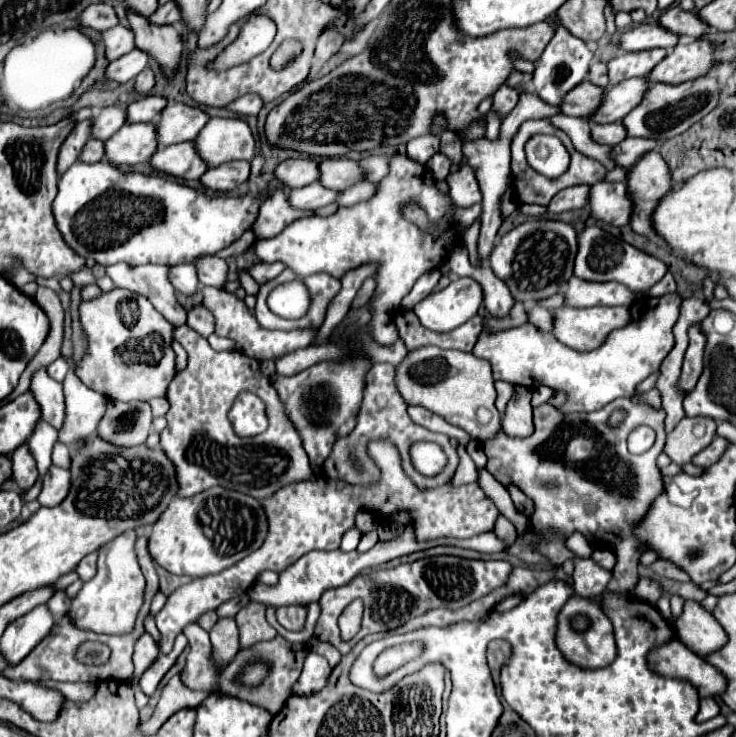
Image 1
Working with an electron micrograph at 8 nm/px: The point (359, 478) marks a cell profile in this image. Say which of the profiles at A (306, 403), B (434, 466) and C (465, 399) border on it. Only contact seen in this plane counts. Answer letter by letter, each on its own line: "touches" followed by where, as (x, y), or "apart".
A: touches (357, 412)
B: touches (439, 446)
C: touches (398, 388)

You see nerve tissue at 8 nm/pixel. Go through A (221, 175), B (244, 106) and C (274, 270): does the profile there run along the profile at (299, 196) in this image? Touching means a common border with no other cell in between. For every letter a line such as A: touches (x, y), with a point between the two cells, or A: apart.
A: apart
B: apart
C: apart

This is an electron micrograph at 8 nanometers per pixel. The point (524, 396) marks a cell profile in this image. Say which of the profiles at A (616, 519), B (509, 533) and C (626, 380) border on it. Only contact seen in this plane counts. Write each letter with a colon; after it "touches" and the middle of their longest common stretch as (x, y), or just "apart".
A: touches (521, 436)
B: apart
C: touches (523, 385)

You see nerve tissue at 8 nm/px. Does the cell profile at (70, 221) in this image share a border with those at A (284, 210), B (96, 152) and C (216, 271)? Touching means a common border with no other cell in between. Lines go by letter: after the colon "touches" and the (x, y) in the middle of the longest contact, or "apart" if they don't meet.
A: touches (259, 210)
B: touches (91, 162)
C: touches (203, 255)

